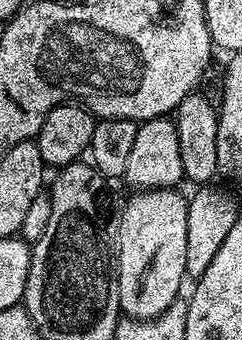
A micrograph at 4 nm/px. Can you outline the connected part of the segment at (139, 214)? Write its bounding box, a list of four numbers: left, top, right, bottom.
[115,188,188,321]

